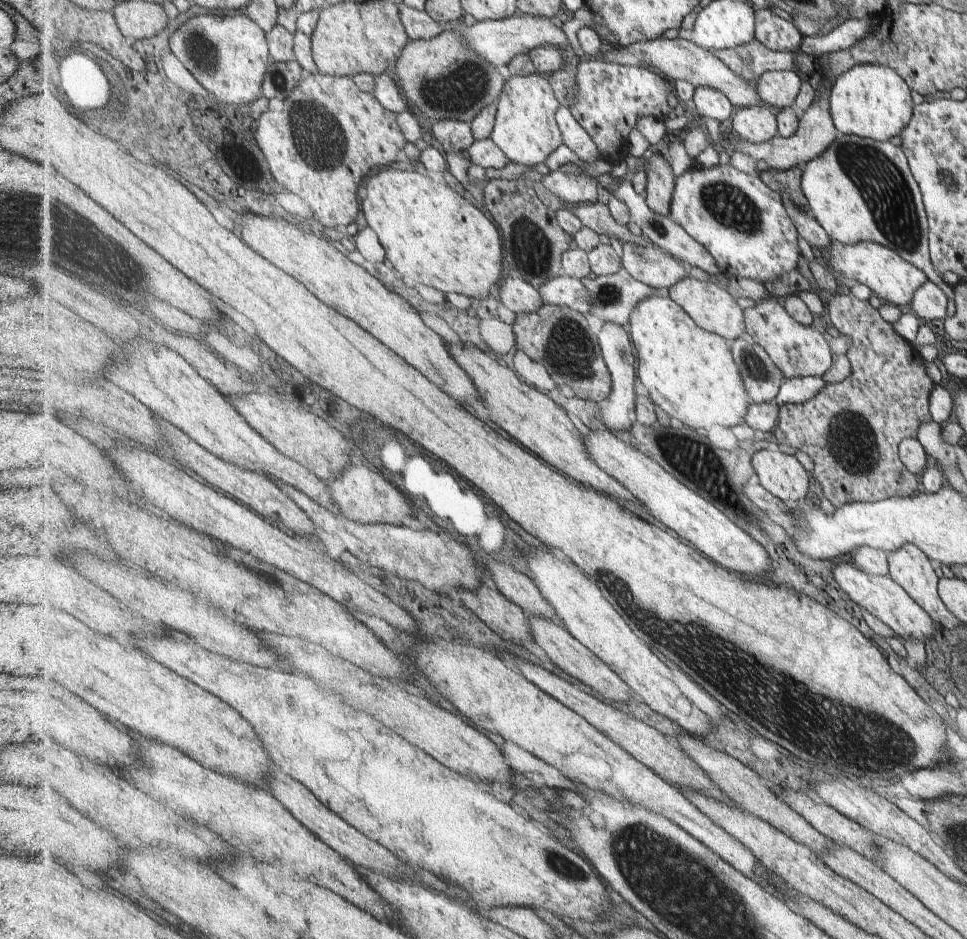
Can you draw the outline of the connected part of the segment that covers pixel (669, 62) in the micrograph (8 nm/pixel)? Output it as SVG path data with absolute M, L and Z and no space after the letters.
M676 37L674 40L667 40L667 38L657 38L651 41L643 41L636 43L631 47L614 46L611 50L603 55L603 61L614 61L621 65L632 65L639 67L653 68L668 80L684 79L691 83L695 88L712 87L720 92L723 92L735 108L763 106L779 114L781 110L775 106L768 104L763 98L756 86L751 86L749 82L739 77L732 69L728 68L720 57L717 57L713 51L697 46L692 41L683 40L683 38Z

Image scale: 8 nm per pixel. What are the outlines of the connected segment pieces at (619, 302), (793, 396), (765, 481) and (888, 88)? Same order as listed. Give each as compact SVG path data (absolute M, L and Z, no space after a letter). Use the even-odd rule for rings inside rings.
M624 267L617 273L600 275L594 280L586 277L582 282L590 293L590 314L605 323L623 327L629 326L634 307L642 299L654 293L668 293L636 280Z
M821 376L794 377L785 379L780 387L775 403L802 404L811 400L824 390L825 380Z
M772 446L759 450L752 464L760 484L771 495L787 504L799 504L806 500L811 476L794 455L783 454Z
M862 63L836 79L830 94L830 112L843 135L886 142L908 127L909 118L912 118L909 88L892 69Z

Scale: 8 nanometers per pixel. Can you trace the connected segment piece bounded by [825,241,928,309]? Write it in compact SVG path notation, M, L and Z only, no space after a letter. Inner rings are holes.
M833 241L831 250L825 256L828 266L845 284L862 283L878 299L884 300L899 309L909 305L915 290L928 280L926 275L915 265L905 261L892 249L885 248L885 246L872 241L861 242L854 246Z

